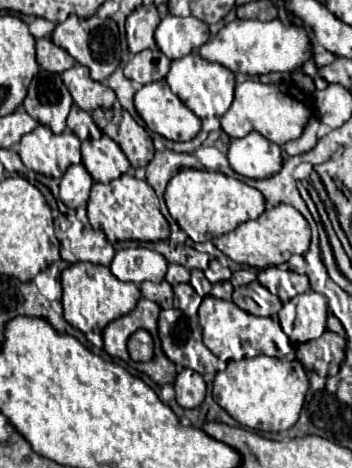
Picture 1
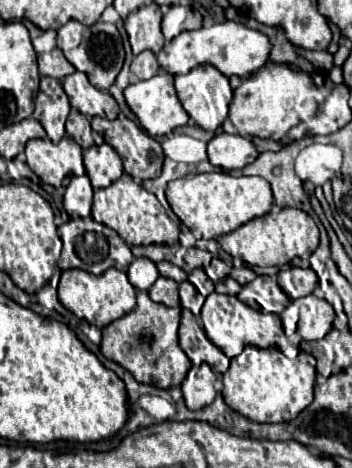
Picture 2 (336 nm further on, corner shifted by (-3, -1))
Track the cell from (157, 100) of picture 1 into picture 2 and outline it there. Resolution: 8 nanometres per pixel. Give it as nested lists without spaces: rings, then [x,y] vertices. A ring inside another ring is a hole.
[[[167,71],[157,73],[155,77],[147,79],[147,81],[137,81],[135,85],[129,85],[125,89],[125,99],[129,109],[135,113],[135,117],[139,119],[141,127],[151,135],[151,137],[159,137],[159,135],[167,135],[177,127],[187,125],[189,115],[183,109],[183,105],[179,103],[177,95],[175,95],[175,87],[173,87],[173,75]]]

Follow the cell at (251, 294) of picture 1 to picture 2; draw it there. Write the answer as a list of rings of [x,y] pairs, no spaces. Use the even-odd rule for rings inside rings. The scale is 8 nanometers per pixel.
[[[267,275],[247,283],[237,297],[251,309],[257,309],[261,313],[277,313],[277,315],[291,303],[291,299],[283,293],[277,281]]]

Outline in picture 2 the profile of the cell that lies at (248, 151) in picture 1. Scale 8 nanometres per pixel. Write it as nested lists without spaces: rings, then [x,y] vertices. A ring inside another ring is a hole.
[[[221,133],[207,143],[207,155],[215,167],[231,171],[253,163],[259,157],[259,151],[249,137]]]

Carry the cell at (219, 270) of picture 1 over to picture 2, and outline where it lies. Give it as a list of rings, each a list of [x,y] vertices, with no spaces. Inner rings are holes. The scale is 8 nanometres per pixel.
[[[213,258],[208,267],[205,268],[205,273],[214,283],[229,276],[230,271],[231,267],[219,258]]]

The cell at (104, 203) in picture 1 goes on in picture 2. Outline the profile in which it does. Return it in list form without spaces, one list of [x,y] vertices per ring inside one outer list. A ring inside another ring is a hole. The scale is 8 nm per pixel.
[[[123,173],[123,177],[115,183],[111,183],[105,189],[97,189],[93,197],[93,219],[97,223],[103,223],[119,233],[119,237],[129,245],[153,245],[153,243],[163,243],[163,245],[173,245],[177,243],[179,237],[179,225],[175,225],[163,205],[157,201],[157,197],[149,191],[143,189],[143,185],[135,183],[131,175]]]

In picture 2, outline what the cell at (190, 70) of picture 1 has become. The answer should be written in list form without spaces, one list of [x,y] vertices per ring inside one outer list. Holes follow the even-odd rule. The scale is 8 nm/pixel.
[[[199,65],[191,69],[187,75],[175,75],[175,89],[183,109],[199,127],[207,131],[215,131],[217,127],[221,127],[221,123],[227,117],[233,89],[229,85],[229,79],[223,73],[219,73],[219,69],[215,69],[213,65]]]

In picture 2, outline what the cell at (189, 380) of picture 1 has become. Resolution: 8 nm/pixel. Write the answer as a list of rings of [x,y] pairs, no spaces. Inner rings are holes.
[[[199,365],[191,367],[189,375],[185,377],[181,391],[185,397],[185,405],[191,411],[199,411],[207,405],[213,403],[217,391],[215,391],[215,373],[211,371],[209,365]]]

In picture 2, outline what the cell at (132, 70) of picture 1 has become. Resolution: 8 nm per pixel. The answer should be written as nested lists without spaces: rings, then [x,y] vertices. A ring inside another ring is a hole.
[[[143,51],[143,53],[139,53],[135,59],[133,59],[133,63],[131,63],[131,71],[139,77],[139,79],[151,79],[151,77],[155,77],[157,73],[159,73],[159,63],[157,63],[157,57],[155,57],[155,53],[151,53],[151,51]]]

